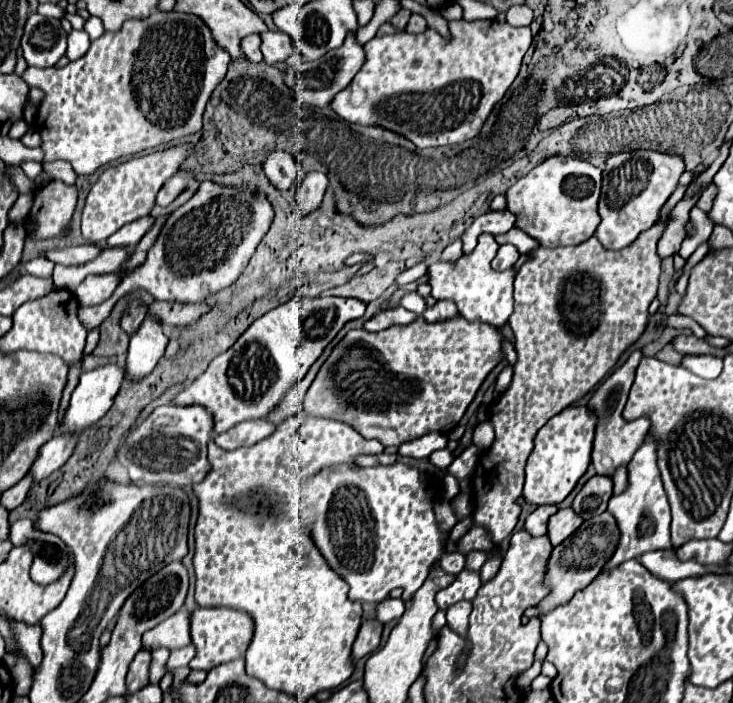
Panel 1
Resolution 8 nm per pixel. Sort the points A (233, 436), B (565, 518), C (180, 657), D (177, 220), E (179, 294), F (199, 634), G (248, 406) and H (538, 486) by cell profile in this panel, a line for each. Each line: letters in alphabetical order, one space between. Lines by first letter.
A
B
C
D E
F
G
H

